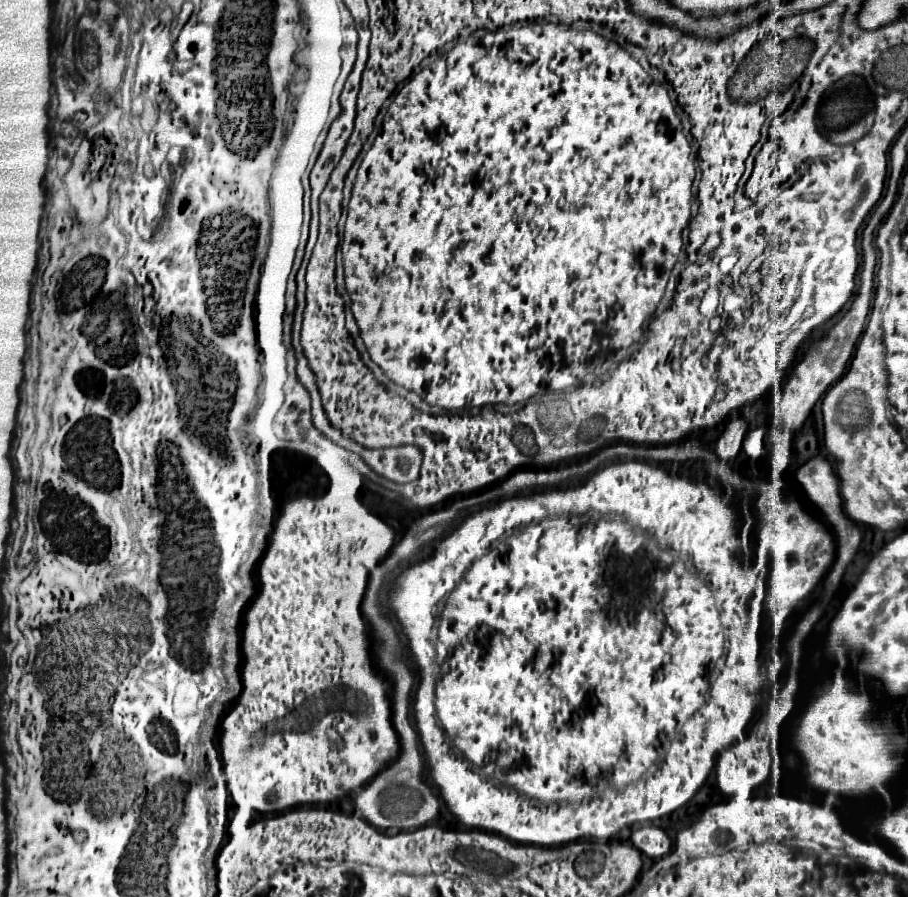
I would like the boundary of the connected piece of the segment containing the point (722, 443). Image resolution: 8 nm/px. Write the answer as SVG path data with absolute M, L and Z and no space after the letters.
M734 418L728 422L726 430L722 432L722 436L716 442L716 456L722 462L730 462L738 456L740 448L742 448L742 440L746 434L746 422L742 418Z

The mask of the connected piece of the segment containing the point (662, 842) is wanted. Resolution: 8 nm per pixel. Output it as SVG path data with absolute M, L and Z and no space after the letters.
M642 826L632 832L632 844L650 858L660 858L670 852L670 840L664 830L656 826Z

